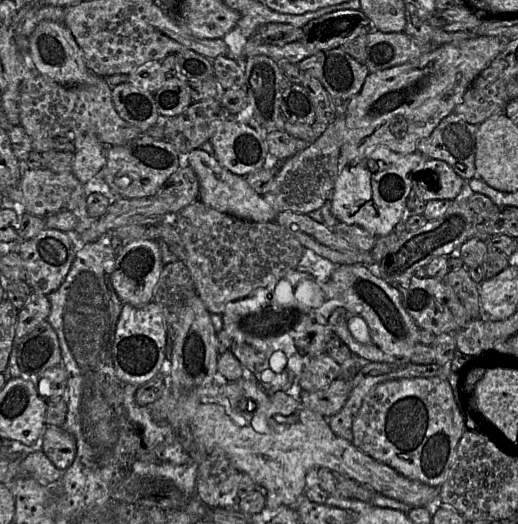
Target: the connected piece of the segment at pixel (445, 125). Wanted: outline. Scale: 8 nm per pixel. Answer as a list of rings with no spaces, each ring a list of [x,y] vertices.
[[[454,112],[443,118],[431,134],[417,145],[417,151],[430,159],[447,163],[465,181],[476,174],[479,125],[466,122]]]

